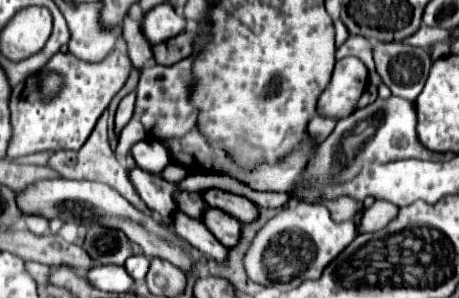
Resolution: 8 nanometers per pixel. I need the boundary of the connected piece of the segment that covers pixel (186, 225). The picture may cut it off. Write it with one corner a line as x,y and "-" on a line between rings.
177,210
173,214
173,230
181,238
185,238
191,246
195,246
199,252
215,258
217,262
223,262
227,258
227,248
221,246
217,238
213,238
213,234
207,230
207,226
201,220
189,218
187,214
181,214

